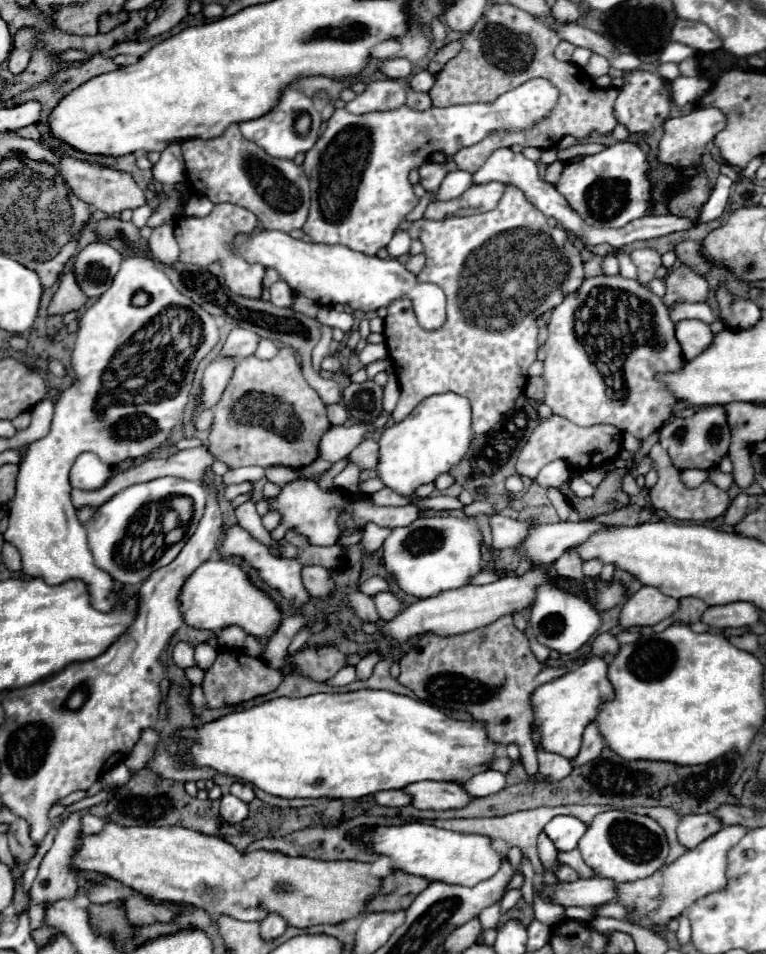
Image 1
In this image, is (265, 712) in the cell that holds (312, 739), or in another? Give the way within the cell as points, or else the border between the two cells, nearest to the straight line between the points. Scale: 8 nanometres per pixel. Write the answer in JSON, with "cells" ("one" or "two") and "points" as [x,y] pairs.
{"cells":"one","points":[[285,730]]}

